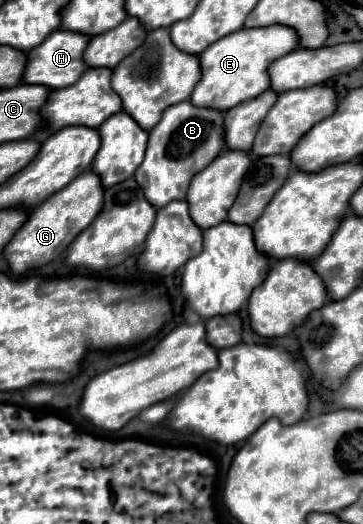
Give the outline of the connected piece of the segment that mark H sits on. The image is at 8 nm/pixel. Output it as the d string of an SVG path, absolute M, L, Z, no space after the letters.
M66 29L54 31L48 39L44 39L28 53L28 65L22 81L32 85L46 85L50 89L62 89L66 85L72 85L86 69L86 63L82 61L82 49L86 49L86 41L90 41L90 35L82 37L82 33L66 33Z

